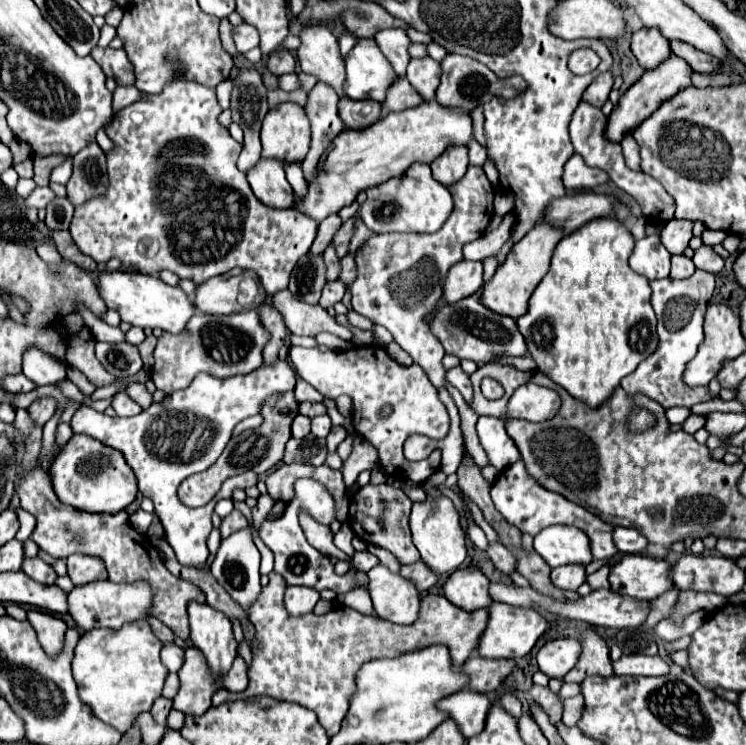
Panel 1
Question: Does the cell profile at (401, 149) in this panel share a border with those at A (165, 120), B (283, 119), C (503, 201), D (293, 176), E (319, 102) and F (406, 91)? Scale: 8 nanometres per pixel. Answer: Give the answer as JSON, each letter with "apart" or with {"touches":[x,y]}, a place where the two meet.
{"A":{"touches":[305,214]},"B":"apart","C":"apart","D":{"touches":[304,192]},"E":{"touches":[325,153]},"F":{"touches":[405,109]}}

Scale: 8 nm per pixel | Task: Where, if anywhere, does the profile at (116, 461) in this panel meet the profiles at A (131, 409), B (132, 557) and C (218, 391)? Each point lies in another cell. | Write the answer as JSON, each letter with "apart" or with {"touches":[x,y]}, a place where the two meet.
{"A":"apart","B":{"touches":[75,507]},"C":{"touches":[114,449]}}

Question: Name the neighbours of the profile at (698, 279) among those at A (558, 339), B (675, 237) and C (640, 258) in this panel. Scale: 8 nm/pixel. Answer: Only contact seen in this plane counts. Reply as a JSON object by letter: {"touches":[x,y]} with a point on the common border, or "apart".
{"A":{"touches":[655,332]},"B":"apart","C":{"touches":[659,278]}}

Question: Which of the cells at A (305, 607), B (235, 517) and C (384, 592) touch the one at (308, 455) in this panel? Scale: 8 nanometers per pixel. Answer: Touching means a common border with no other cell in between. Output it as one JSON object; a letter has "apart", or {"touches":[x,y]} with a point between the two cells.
{"A":"apart","B":"apart","C":"apart"}

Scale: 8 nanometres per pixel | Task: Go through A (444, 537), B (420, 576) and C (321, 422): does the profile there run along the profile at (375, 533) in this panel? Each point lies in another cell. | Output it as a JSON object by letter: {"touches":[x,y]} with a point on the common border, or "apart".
{"A":{"touches":[411,533]},"B":{"touches":[412,562]},"C":"apart"}

